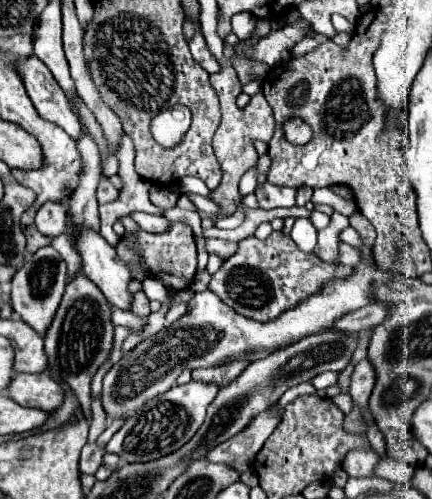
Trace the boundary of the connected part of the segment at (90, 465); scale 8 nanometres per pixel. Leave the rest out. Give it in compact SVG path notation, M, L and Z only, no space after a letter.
M86 444L80 454L80 472L94 474L98 470L98 466L102 464L102 454L104 454L104 450L98 448L96 444Z

